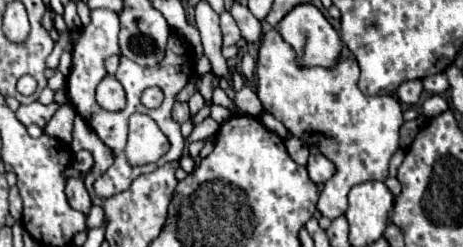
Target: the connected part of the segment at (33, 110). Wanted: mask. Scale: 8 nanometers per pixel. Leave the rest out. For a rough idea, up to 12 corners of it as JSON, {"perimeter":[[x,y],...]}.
{"perimeter":[[40,101],[20,105],[16,111],[24,125],[44,127],[56,111],[56,103]]}

